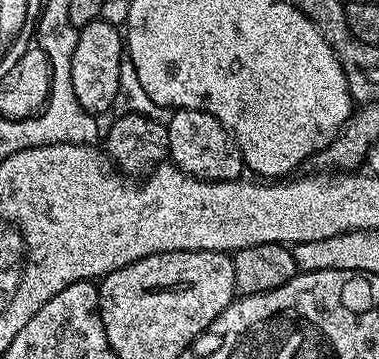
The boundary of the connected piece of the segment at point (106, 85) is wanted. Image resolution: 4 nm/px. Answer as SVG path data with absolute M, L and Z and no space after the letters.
M97 18L85 27L80 28L75 41L75 53L71 53L71 89L75 93L75 101L94 117L101 117L104 111L113 111L119 93L119 69L123 58L123 35L107 21Z

